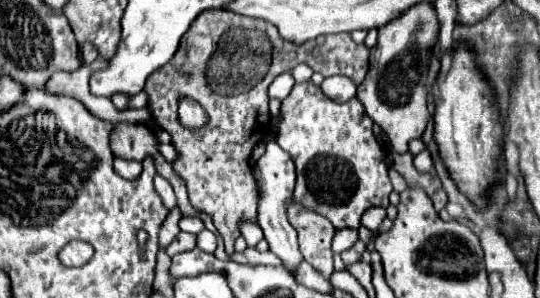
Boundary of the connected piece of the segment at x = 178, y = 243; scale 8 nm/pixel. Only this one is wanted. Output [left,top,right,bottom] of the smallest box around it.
[166,232,196,256]

